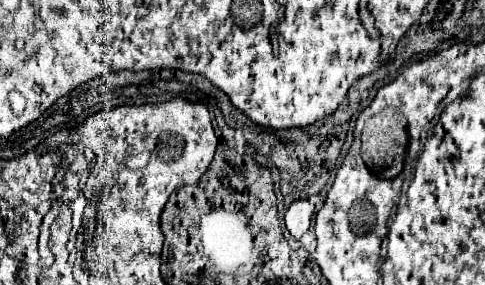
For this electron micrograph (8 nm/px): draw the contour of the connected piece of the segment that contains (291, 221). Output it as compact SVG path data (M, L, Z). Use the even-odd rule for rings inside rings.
M308 199L294 201L286 211L286 227L290 235L300 239L310 229L312 215L314 215L314 205Z

